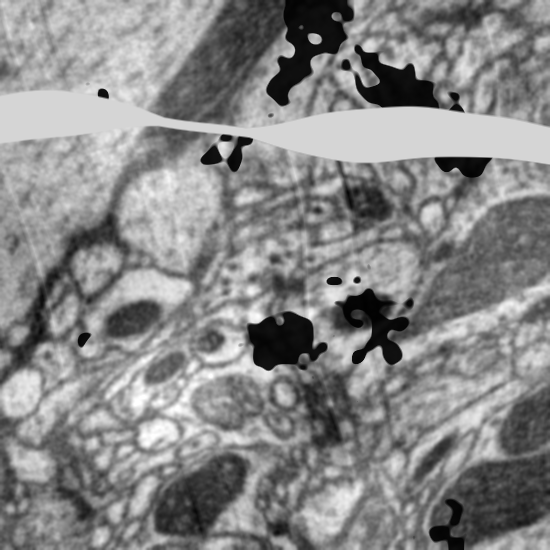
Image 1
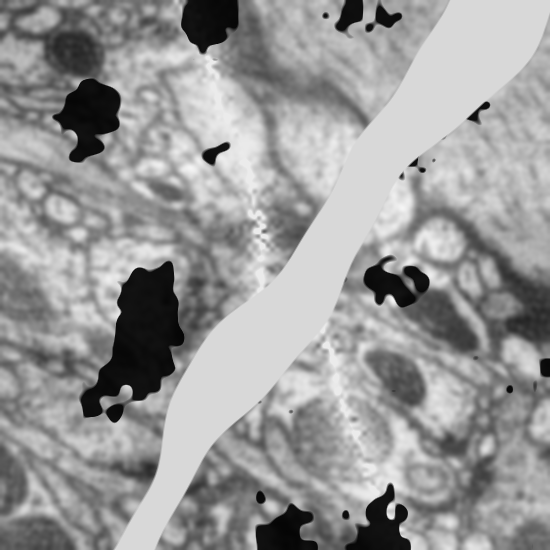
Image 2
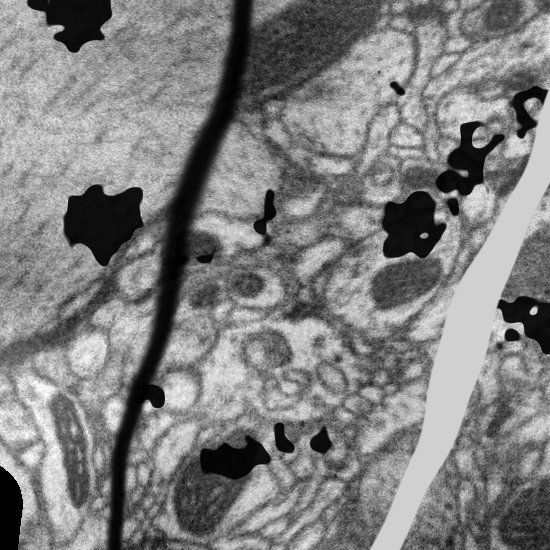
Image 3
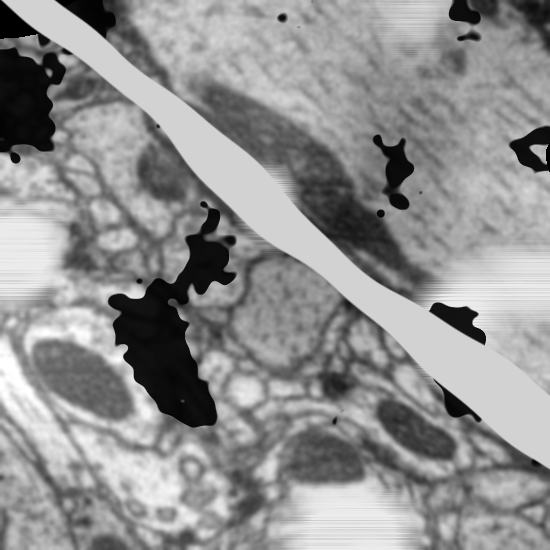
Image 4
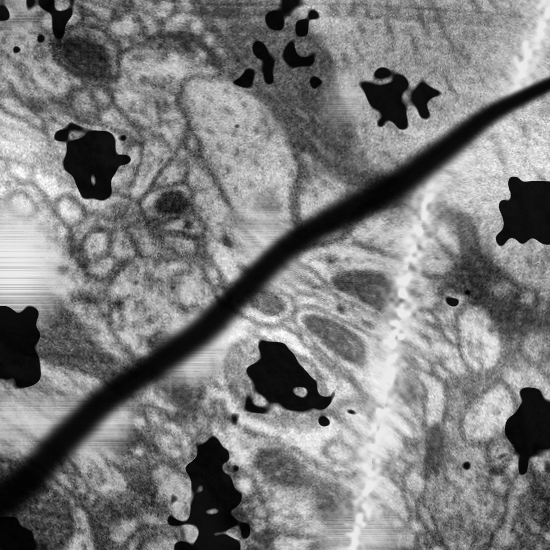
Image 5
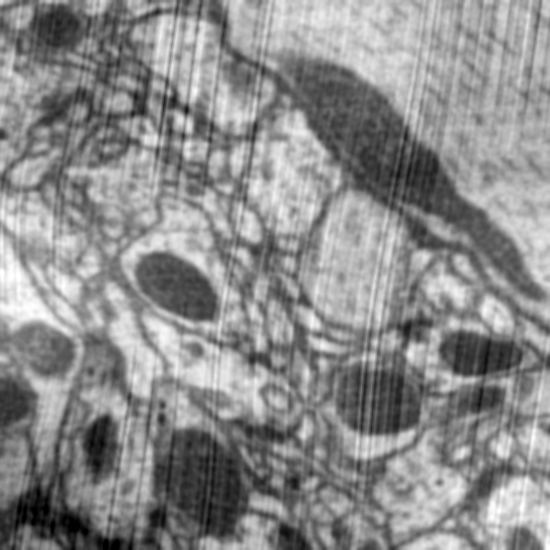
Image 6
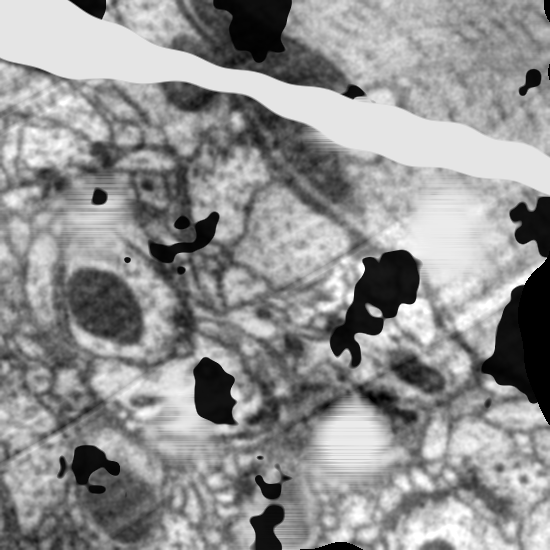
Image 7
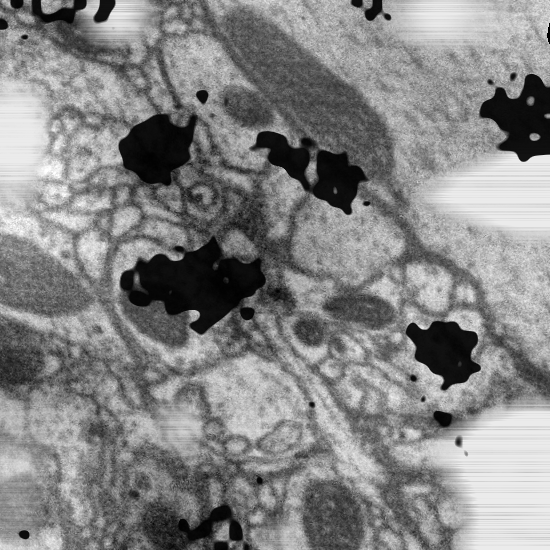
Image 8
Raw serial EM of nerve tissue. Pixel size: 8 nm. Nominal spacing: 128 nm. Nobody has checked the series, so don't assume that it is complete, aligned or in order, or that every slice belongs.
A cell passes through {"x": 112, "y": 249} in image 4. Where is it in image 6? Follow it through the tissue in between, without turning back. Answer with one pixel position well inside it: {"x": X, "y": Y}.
{"x": 194, "y": 150}

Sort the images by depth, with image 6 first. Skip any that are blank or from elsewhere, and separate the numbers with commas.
6, 4, 7, 8, 3, 1, 5, 2

